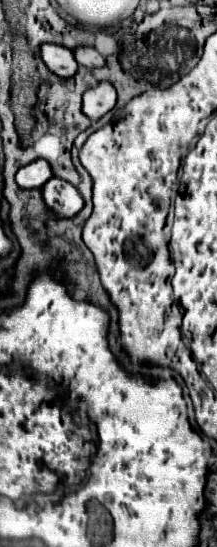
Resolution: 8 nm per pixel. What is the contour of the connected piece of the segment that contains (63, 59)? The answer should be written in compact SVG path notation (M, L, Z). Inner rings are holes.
M44 43L40 49L40 57L48 65L48 69L60 77L74 77L80 67L74 59L74 53L70 49L60 47L60 45Z

